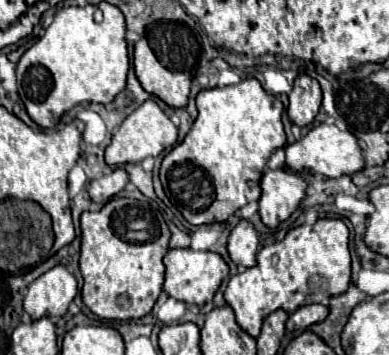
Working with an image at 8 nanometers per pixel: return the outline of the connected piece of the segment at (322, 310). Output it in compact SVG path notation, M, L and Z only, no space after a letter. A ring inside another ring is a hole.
M308 304L308 306L302 306L298 308L292 316L290 316L290 322L294 328L310 328L312 324L318 324L322 322L324 318L328 316L328 308L322 306L322 304Z

